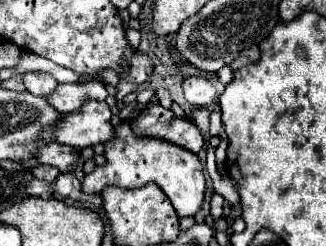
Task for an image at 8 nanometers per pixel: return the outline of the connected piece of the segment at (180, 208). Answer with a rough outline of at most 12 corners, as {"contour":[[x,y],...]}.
{"contour":[[130,119],[104,143],[82,191],[156,183],[180,217],[204,201],[198,155],[138,137]]}

